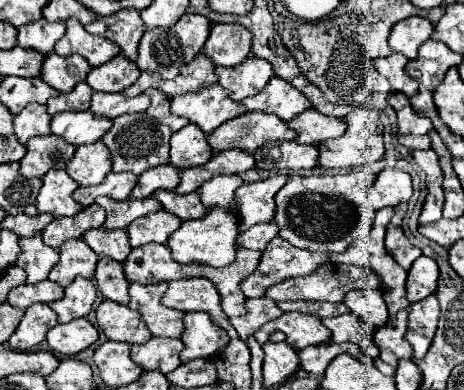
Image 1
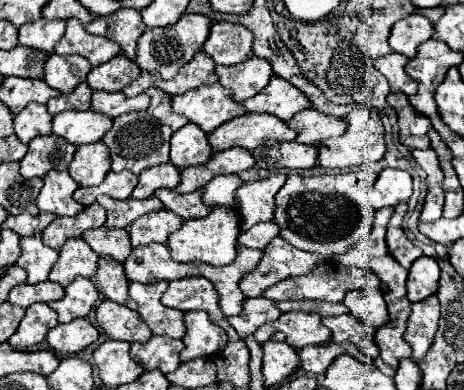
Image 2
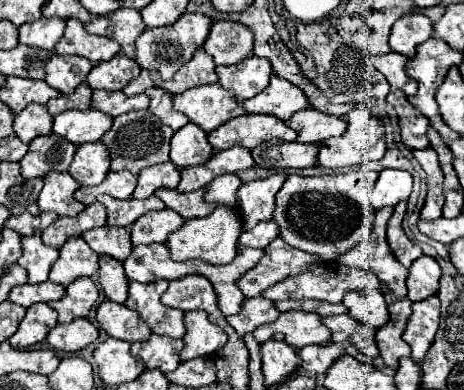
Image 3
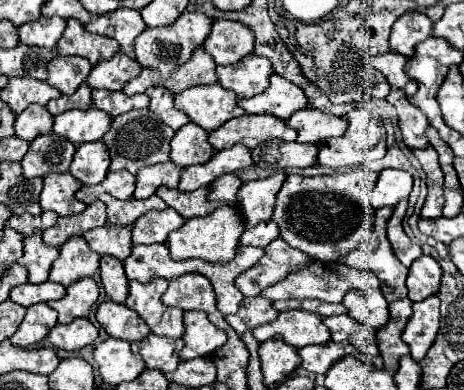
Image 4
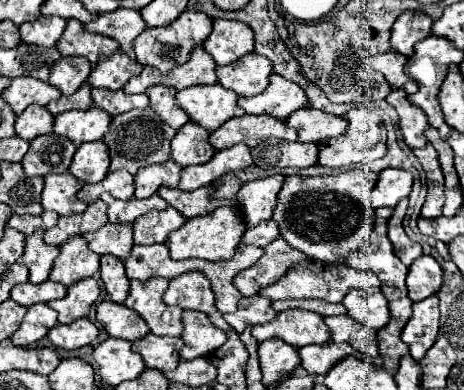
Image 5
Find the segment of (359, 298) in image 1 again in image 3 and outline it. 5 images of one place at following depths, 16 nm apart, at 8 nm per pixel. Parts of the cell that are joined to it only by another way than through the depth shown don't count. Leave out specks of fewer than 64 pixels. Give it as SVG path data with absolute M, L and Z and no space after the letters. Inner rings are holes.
M352 290L342 302L352 318L368 324L374 330L388 322L388 308L380 290Z

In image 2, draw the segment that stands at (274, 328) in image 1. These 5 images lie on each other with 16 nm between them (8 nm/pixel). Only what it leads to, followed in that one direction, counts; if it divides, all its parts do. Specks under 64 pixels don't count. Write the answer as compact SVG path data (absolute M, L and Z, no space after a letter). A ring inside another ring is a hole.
M284 312L278 320L260 326L254 332L254 338L264 344L274 332L282 332L286 342L296 350L310 344L326 344L330 340L330 332L322 324L320 316L310 312Z

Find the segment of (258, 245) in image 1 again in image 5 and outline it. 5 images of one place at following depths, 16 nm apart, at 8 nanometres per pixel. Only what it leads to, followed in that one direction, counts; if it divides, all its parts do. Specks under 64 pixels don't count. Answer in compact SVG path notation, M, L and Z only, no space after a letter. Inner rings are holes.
M268 220L268 222L262 222L254 228L248 228L246 234L244 234L244 244L252 244L252 246L258 246L258 248L264 248L268 246L272 240L276 240L280 236L278 232L278 224L274 220Z

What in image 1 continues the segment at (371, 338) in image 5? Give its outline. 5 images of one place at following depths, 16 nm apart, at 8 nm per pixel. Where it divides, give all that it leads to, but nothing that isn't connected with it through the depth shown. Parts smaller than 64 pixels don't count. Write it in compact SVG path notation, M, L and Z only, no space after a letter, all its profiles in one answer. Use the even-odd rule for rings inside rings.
M342 314L334 318L324 318L322 324L332 332L334 342L354 342L360 346L360 350L366 356L378 358L378 348L374 342L374 328L358 320L358 316Z

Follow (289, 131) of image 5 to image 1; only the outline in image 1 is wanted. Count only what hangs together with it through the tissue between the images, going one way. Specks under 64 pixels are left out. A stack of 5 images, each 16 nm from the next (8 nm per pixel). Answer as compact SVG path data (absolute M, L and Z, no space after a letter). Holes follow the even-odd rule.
M246 112L242 116L236 116L222 126L218 126L214 132L208 134L208 144L214 152L224 152L230 148L242 148L248 152L254 152L260 144L268 140L294 140L296 132L286 126L284 120L280 120L274 114L264 112Z

